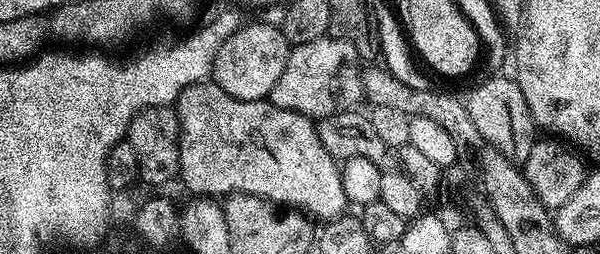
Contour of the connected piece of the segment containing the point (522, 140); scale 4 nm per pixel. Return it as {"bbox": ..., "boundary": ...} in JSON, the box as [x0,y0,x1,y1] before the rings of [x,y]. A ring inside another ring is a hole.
{"bbox":[465,77,537,164],"boundary":[[[514,77],[485,79],[471,95],[466,95],[465,105],[469,116],[473,116],[477,132],[485,136],[488,144],[497,148],[497,152],[504,154],[510,162],[523,164],[526,161],[537,139],[537,127]]]}

